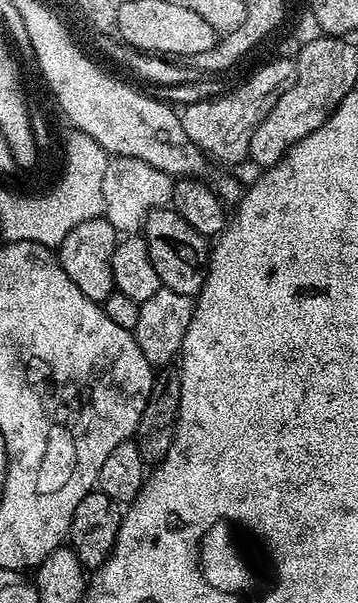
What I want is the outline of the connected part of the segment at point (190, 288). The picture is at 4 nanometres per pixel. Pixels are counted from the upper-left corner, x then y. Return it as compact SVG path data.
M172 207L154 209L146 217L144 236L152 267L160 275L162 288L177 291L179 295L197 298L206 282L208 268L208 241L202 237Z

